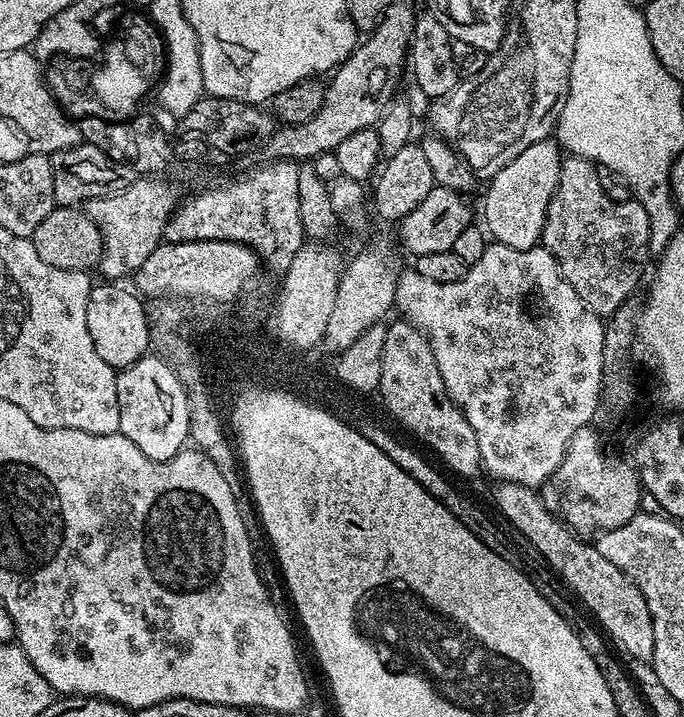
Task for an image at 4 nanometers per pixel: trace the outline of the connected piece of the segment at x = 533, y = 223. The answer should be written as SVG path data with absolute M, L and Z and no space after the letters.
M545 138L534 142L534 146L526 146L514 162L502 166L496 176L487 181L488 193L484 196L484 220L483 227L487 235L495 243L502 246L514 246L514 250L526 250L535 248L541 243L544 234L544 223L546 222L546 210L550 206L550 198L558 186L558 174L560 173L560 162L562 149L555 139Z

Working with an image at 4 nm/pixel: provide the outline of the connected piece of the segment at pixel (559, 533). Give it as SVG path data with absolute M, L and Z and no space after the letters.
M503 482L497 483L495 487L496 504L501 514L540 551L541 558L564 579L563 587L587 609L591 619L602 629L603 635L617 649L620 647L625 657L651 661L654 654L654 622L650 618L646 598L642 598L642 590L638 590L636 583L622 570L618 570L610 558L602 558L595 543L588 541L587 544L584 541L587 539L581 538L553 512L546 510L537 489Z

